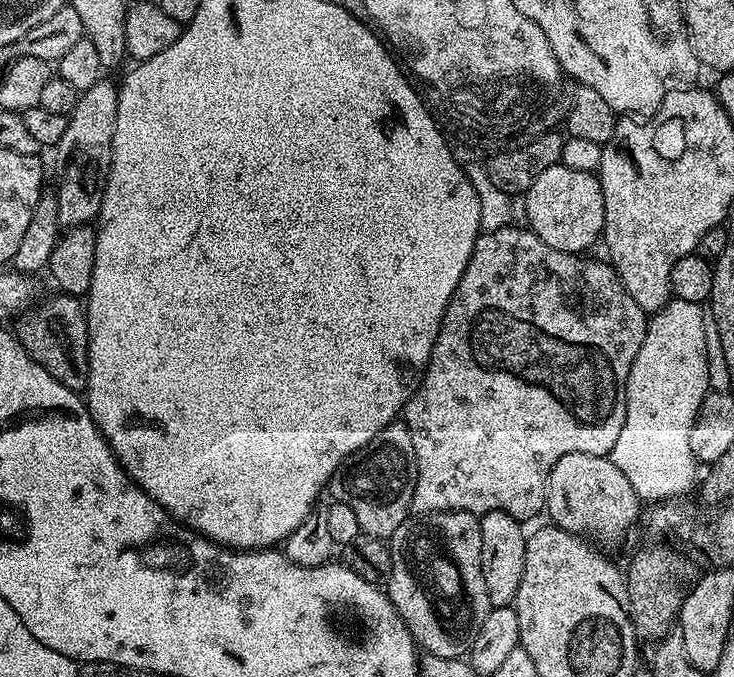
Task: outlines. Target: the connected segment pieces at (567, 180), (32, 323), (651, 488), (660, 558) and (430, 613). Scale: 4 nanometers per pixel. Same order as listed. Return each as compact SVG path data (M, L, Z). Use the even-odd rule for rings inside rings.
M555 164L534 178L523 200L524 212L528 215L527 227L535 236L542 238L546 246L584 254L595 240L597 243L601 239L604 231L604 199L599 175L570 170L570 166L565 164Z
M56 294L53 300L35 308L25 311L15 321L16 339L26 354L46 370L46 374L58 378L62 386L83 393L88 386L88 318L85 305L77 297Z
M677 298L669 300L665 308L651 313L642 350L638 350L638 358L634 358L632 363L628 384L624 387L626 418L622 422L622 434L618 434L618 442L614 442L610 458L614 466L626 474L630 486L634 486L641 501L668 502L680 498L696 476L698 461L690 450L688 426L694 422L702 398L710 391L705 319L706 312L701 305Z
M652 548L649 552L640 552L626 567L628 582L628 614L632 617L632 628L641 641L655 642L660 640L677 623L680 607L684 601L685 588L693 583L697 575L696 568L680 552L672 548Z
M473 512L423 513L402 522L400 529L390 538L390 547L392 549L393 564L390 566L391 579L387 581L386 588L390 593L392 605L398 610L398 614L404 620L404 625L411 630L417 645L429 656L437 656L447 660L463 657L469 651L472 638L476 635L476 627L483 622L488 611L493 608L490 602L490 594L486 594L486 578L482 578L482 530L480 529L480 517L474 515Z

